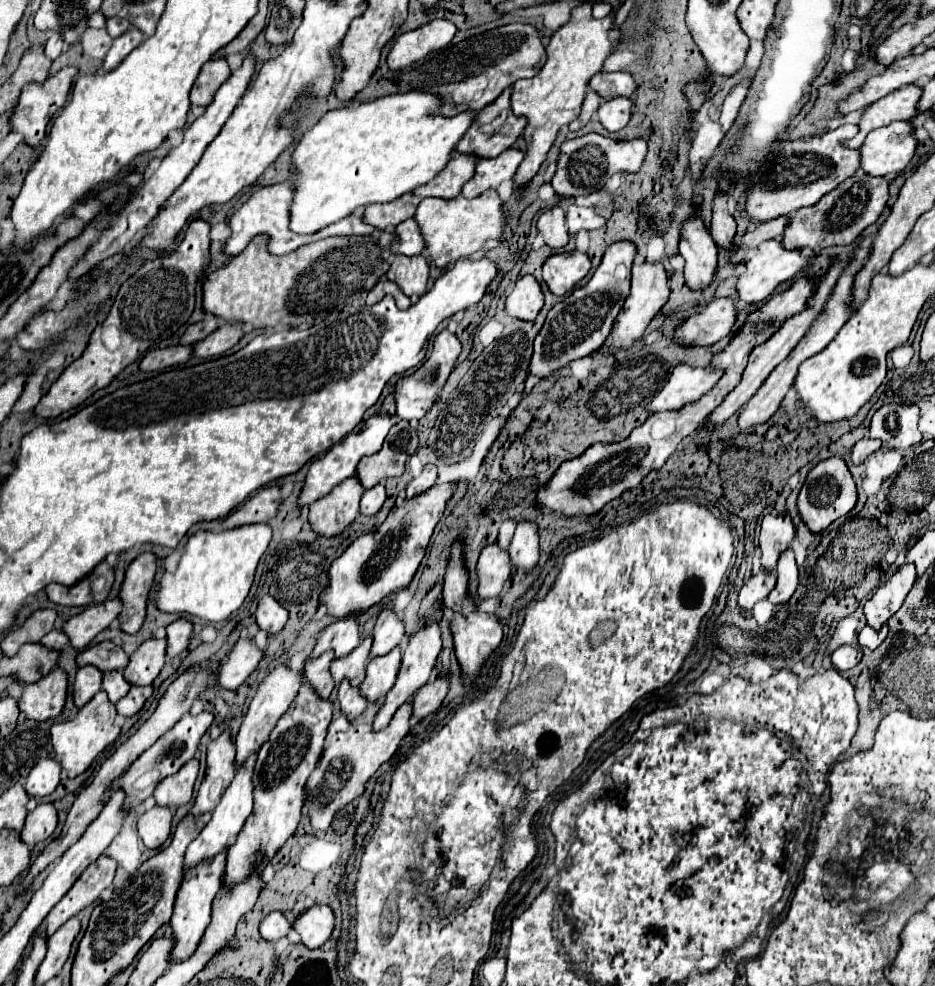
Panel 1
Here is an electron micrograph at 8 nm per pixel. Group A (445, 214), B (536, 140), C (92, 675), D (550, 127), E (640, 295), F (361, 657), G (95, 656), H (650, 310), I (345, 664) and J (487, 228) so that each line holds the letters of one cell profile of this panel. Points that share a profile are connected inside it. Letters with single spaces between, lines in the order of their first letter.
A J
B D
C
E H
F I
G

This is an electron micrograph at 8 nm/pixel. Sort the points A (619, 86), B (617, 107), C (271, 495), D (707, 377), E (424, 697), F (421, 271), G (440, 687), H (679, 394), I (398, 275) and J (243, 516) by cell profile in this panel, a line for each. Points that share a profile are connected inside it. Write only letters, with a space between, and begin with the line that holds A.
A
B
C J
D H
E G
F I

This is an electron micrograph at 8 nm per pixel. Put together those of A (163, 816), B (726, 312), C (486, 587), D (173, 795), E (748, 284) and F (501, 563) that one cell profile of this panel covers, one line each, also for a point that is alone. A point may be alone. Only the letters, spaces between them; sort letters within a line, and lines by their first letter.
A
B
C F
D
E

